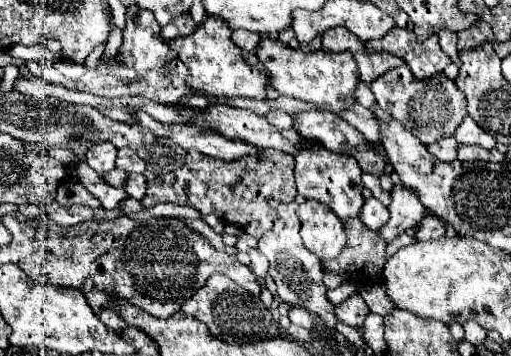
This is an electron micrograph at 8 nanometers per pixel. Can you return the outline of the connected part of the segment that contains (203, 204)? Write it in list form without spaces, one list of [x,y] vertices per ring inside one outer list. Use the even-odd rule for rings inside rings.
[[[191,150],[181,169],[149,181],[147,195],[141,203],[147,207],[169,201],[177,205],[189,205],[201,215],[213,213],[225,223],[237,225],[255,239],[261,239],[275,221],[275,211],[271,211],[267,199],[273,197],[279,201],[293,201],[297,195],[291,155],[283,155],[281,151],[263,151],[263,159],[241,159],[231,163],[219,163],[219,159],[204,159],[204,156],[211,158]]]

